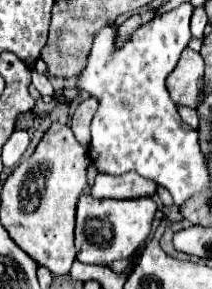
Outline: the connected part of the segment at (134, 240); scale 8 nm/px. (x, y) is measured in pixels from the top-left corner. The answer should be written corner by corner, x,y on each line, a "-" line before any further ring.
83,193
77,203
77,227
75,227
77,259
89,265
109,265
115,259
131,257
149,237
155,211
157,203
151,197
99,201
93,199
89,193

